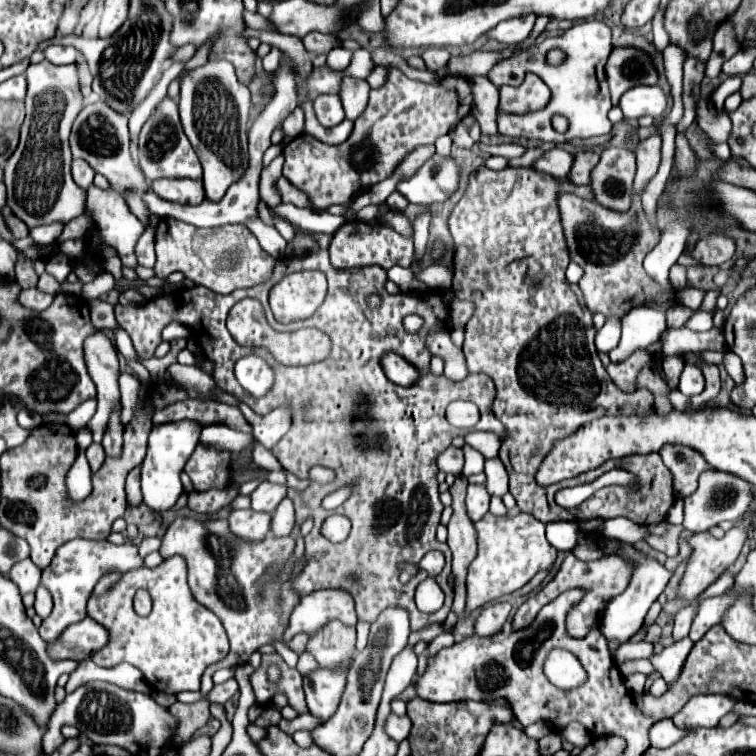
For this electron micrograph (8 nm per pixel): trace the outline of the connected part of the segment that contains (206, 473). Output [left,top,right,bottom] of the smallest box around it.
[184,446,230,490]

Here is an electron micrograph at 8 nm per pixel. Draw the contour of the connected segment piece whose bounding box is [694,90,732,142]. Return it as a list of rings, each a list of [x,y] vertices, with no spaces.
[[[700,90],[694,92],[696,98],[696,112],[698,112],[698,124],[700,128],[714,140],[714,142],[728,142],[730,132],[732,132],[732,124],[728,116],[710,116],[706,102],[700,100]]]

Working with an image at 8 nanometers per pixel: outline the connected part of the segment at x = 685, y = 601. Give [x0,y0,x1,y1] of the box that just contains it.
[676,518,748,606]

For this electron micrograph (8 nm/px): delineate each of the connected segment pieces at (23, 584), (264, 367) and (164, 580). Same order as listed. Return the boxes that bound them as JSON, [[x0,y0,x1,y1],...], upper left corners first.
[[8,558,40,594],[236,354,274,398],[88,556,228,694]]

